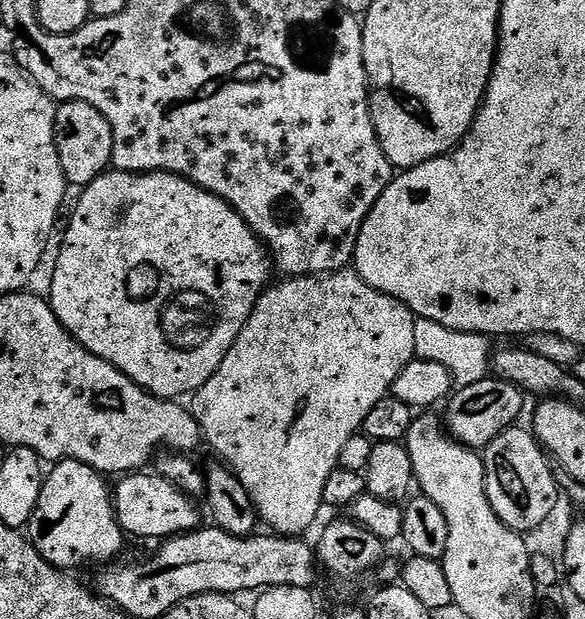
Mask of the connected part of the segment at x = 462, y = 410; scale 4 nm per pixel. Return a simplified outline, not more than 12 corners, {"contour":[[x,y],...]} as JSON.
{"contour":[[488,377],[455,390],[444,426],[485,449],[519,422],[522,388]]}

